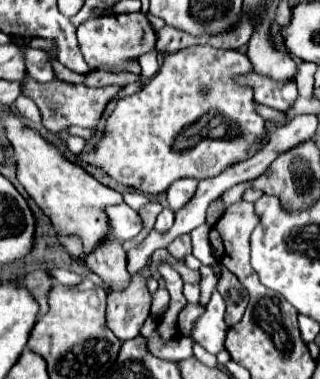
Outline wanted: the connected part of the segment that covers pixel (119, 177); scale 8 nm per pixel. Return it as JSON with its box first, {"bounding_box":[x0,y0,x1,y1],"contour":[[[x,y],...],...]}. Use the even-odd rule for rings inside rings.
{"bounding_box":[86,46,270,196],"contour":[[[192,46],[166,56],[158,74],[138,94],[118,100],[114,112],[106,120],[96,148],[86,154],[86,162],[102,168],[108,176],[124,186],[160,196],[180,178],[212,178],[224,172],[228,166],[252,158],[268,144],[270,134],[266,132],[264,118],[260,118],[256,112],[254,90],[236,82],[238,76],[246,76],[250,72],[254,72],[250,58],[236,50]]]}

